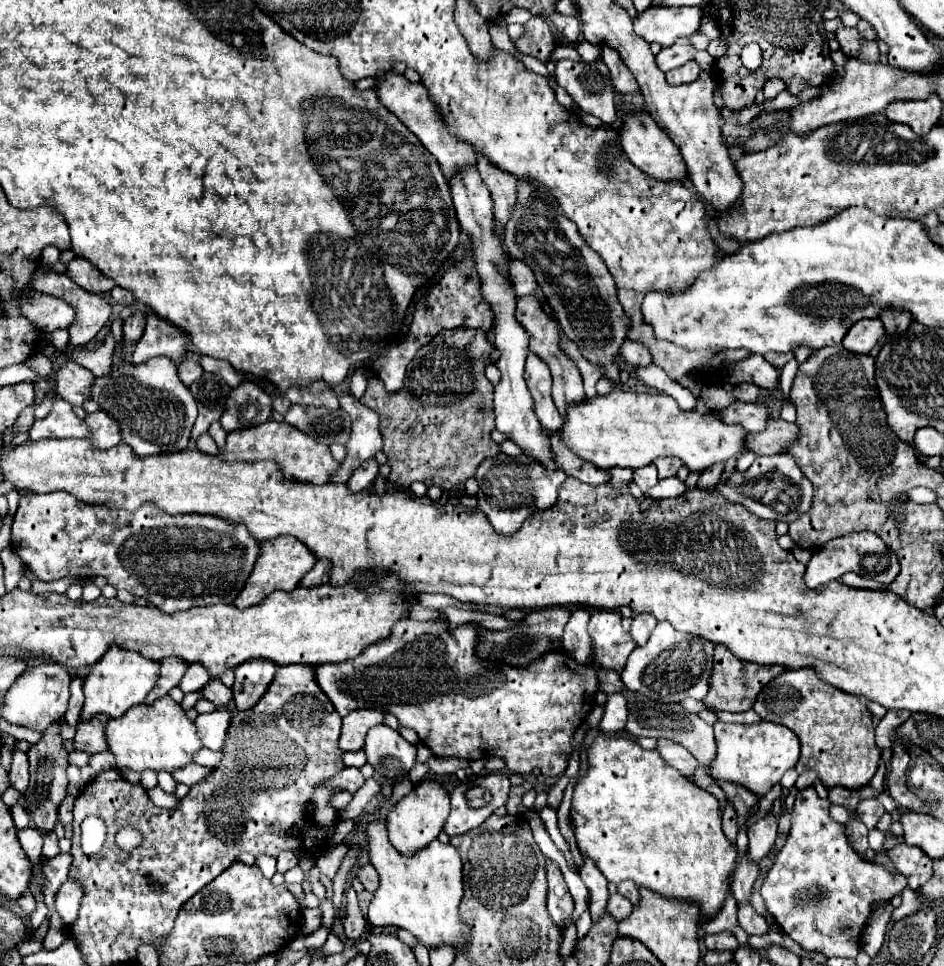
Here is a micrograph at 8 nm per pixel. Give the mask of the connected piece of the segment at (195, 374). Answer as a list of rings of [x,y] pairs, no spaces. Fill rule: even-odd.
[[[186,360],[186,362],[182,362],[182,364],[178,364],[178,374],[180,374],[180,380],[186,384],[186,386],[190,386],[196,378],[200,378],[202,376],[202,366],[198,364],[198,362],[192,362],[192,360]]]

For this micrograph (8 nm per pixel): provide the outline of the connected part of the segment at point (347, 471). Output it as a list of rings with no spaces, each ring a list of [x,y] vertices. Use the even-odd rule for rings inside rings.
[[[350,394],[340,396],[340,408],[344,408],[352,418],[352,434],[346,442],[346,458],[340,462],[340,470],[330,478],[332,484],[348,482],[356,468],[360,468],[366,460],[374,458],[376,452],[382,450],[378,416],[370,408],[360,406],[360,402]]]

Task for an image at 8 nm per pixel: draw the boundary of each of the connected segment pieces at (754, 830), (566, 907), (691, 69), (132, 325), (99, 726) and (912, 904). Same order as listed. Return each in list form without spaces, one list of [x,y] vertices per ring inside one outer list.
[[[768,812],[764,818],[758,818],[748,832],[748,856],[754,862],[760,862],[776,840],[776,814]]]
[[[546,860],[546,874],[548,874],[548,912],[552,920],[560,926],[562,920],[570,916],[574,902],[572,902],[572,896],[568,894],[568,886],[556,862]]]
[[[690,60],[690,62],[686,62],[684,66],[666,72],[666,80],[668,80],[668,84],[672,84],[672,86],[676,86],[676,84],[688,84],[688,82],[694,82],[694,80],[698,78],[698,74],[700,74],[698,62],[696,62],[696,60]]]
[[[138,314],[138,316],[132,316],[128,320],[124,320],[124,328],[122,328],[122,340],[124,342],[130,342],[130,344],[136,344],[140,340],[140,334],[144,332],[144,316]]]
[[[100,714],[94,716],[90,722],[80,722],[76,736],[74,736],[74,748],[88,752],[88,754],[98,754],[108,750],[108,742],[104,738],[104,724],[108,724],[108,716]]]
[[[906,888],[906,890],[902,892],[902,904],[894,910],[892,920],[900,920],[900,918],[904,918],[904,916],[908,916],[908,914],[914,914],[914,912],[918,910],[918,906],[920,906],[918,892]]]

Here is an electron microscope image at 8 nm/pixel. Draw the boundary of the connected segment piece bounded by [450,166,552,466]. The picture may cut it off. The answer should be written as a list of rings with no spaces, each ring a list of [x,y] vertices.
[[[468,166],[458,170],[450,180],[450,190],[454,198],[454,208],[462,232],[468,234],[472,244],[472,258],[476,262],[476,270],[482,280],[482,298],[488,302],[494,314],[494,346],[500,350],[500,358],[496,366],[502,372],[500,382],[494,388],[494,412],[496,412],[496,428],[504,432],[512,442],[516,442],[528,456],[542,462],[544,466],[552,464],[552,448],[548,436],[542,434],[542,426],[532,408],[532,396],[524,382],[524,362],[528,356],[528,332],[520,326],[516,318],[516,292],[512,290],[512,280],[508,274],[508,252],[504,250],[502,238],[494,230],[494,214],[492,214],[492,198],[488,188],[484,186],[476,166]]]

